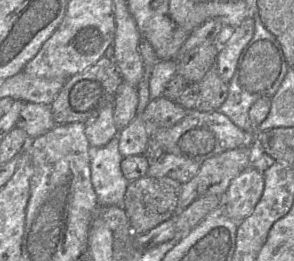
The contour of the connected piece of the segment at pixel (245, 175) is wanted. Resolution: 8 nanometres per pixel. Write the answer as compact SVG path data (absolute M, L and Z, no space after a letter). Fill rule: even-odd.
M250 165L231 181L227 191L220 197L219 208L230 219L240 223L254 211L264 190L263 170Z

